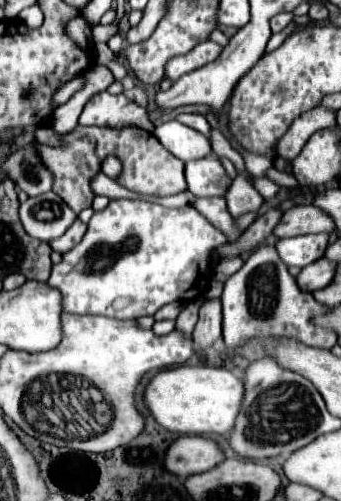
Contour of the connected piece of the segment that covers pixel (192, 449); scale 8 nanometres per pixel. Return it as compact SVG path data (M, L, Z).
M184 435L168 445L164 455L164 469L172 471L172 475L188 477L212 469L222 459L224 453L212 439Z

